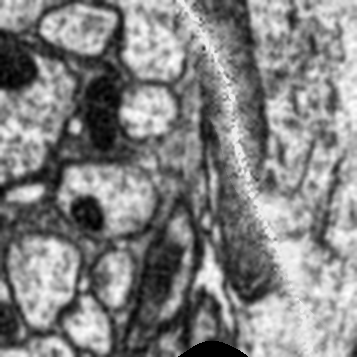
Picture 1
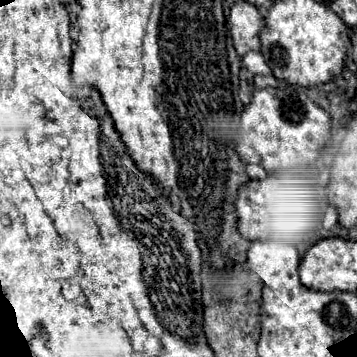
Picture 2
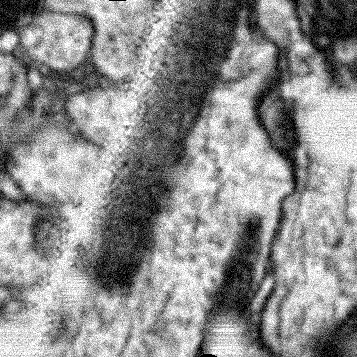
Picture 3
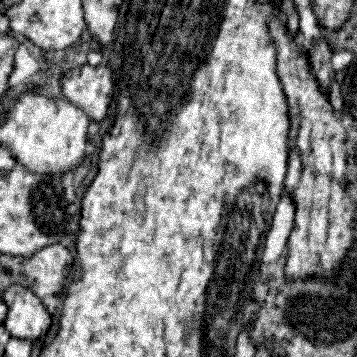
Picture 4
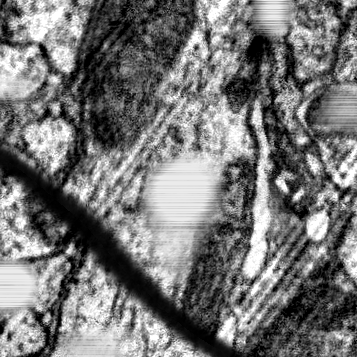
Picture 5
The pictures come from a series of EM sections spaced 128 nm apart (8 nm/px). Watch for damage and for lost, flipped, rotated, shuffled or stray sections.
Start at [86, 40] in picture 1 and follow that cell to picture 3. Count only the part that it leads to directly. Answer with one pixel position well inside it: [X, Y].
[62, 41]

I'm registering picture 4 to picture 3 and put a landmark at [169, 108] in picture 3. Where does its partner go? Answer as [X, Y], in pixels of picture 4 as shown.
[168, 101]

